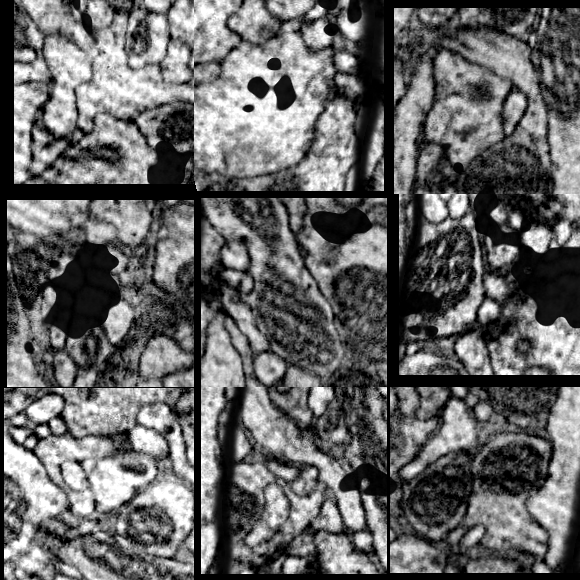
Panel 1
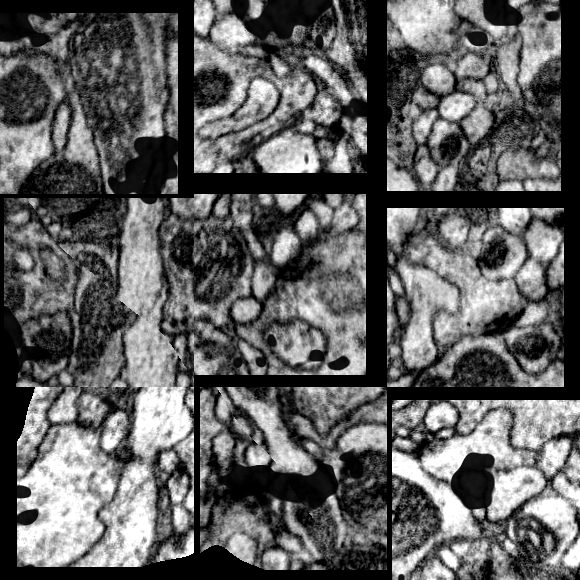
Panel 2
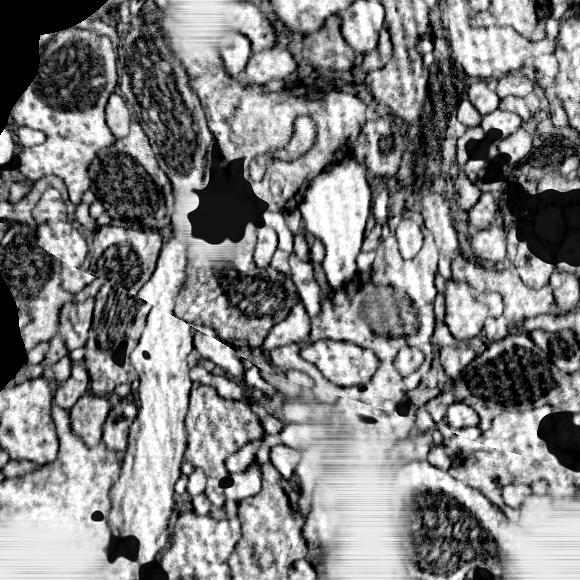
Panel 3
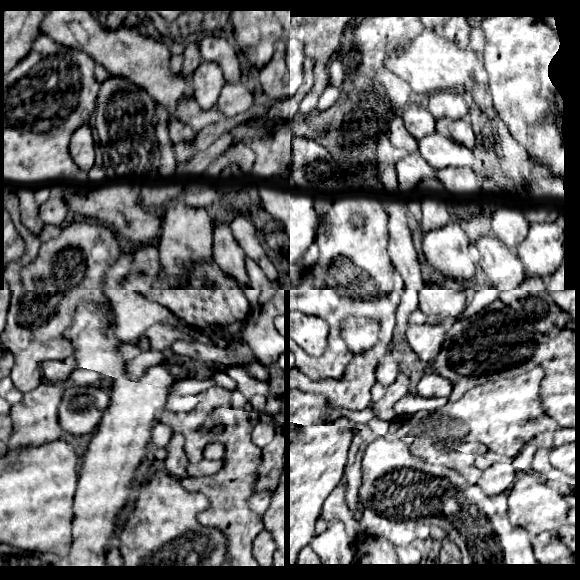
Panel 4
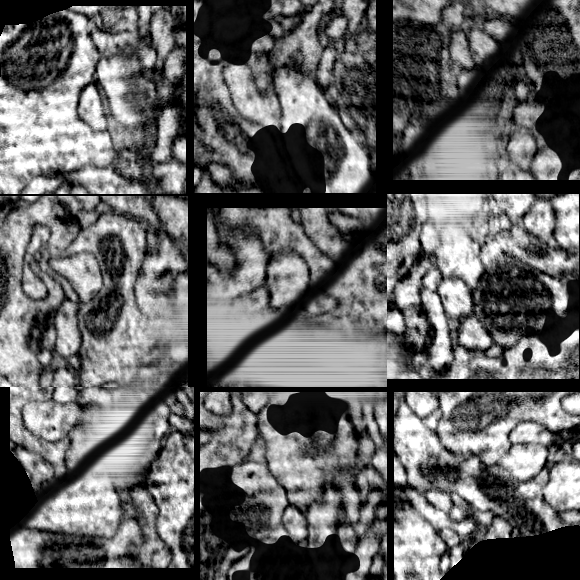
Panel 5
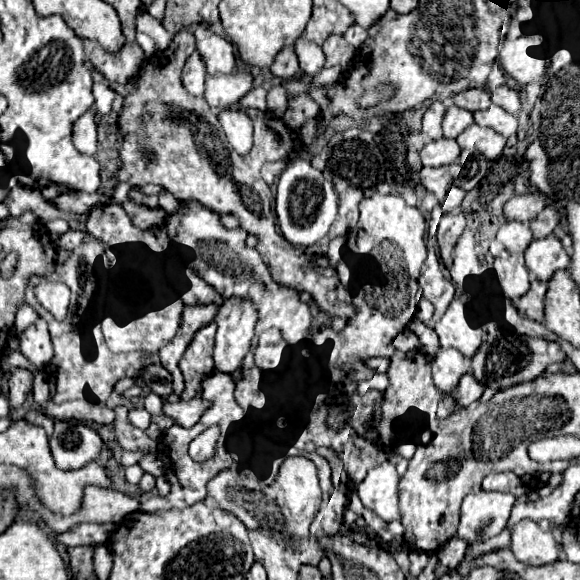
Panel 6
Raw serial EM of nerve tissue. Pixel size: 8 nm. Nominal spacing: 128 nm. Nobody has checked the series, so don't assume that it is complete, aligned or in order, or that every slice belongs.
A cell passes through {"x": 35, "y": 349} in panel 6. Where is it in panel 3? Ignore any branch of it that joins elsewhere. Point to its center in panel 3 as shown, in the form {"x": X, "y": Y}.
{"x": 81, "y": 316}

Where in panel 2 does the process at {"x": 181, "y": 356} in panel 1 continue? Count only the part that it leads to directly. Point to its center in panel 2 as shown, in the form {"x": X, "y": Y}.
{"x": 519, "y": 164}

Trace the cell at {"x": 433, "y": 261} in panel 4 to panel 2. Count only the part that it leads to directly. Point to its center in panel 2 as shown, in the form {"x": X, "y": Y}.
{"x": 454, "y": 230}

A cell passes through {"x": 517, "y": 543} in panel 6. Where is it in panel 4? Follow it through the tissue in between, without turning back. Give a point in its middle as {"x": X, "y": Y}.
{"x": 540, "y": 510}

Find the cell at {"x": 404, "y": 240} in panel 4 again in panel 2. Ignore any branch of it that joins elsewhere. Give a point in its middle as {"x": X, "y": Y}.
{"x": 395, "y": 184}

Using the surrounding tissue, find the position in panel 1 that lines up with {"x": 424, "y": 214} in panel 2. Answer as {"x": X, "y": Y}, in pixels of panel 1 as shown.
{"x": 66, "y": 9}

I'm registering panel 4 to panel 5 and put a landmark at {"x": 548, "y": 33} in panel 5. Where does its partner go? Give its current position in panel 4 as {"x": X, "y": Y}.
{"x": 535, "y": 178}

